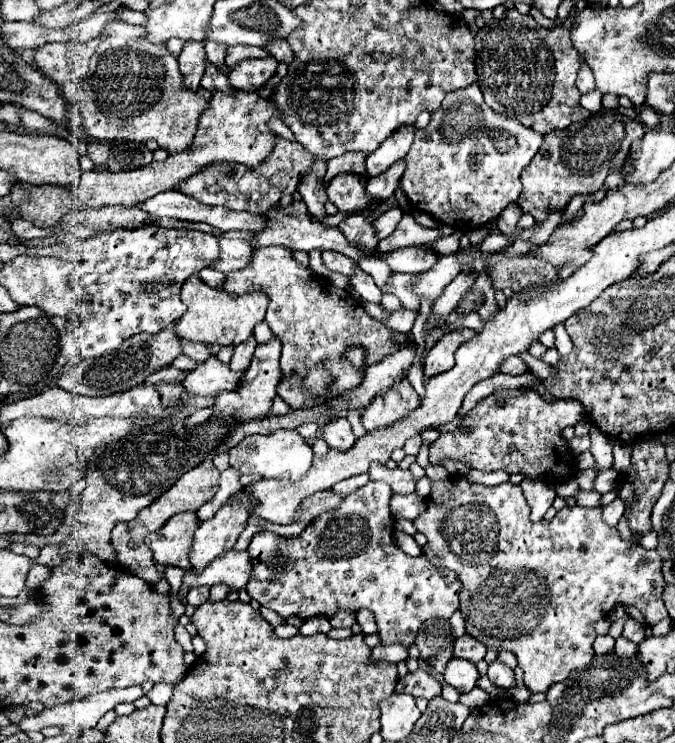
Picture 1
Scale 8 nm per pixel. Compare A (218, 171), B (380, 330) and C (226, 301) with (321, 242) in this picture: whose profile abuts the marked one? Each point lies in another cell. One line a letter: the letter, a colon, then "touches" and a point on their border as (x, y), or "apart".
A: touches (278, 206)
B: touches (275, 245)
C: apart

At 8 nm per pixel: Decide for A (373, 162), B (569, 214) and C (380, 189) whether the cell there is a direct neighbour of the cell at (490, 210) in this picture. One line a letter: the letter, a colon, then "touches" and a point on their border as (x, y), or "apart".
A: touches (411, 144)
B: apart
C: touches (403, 172)

